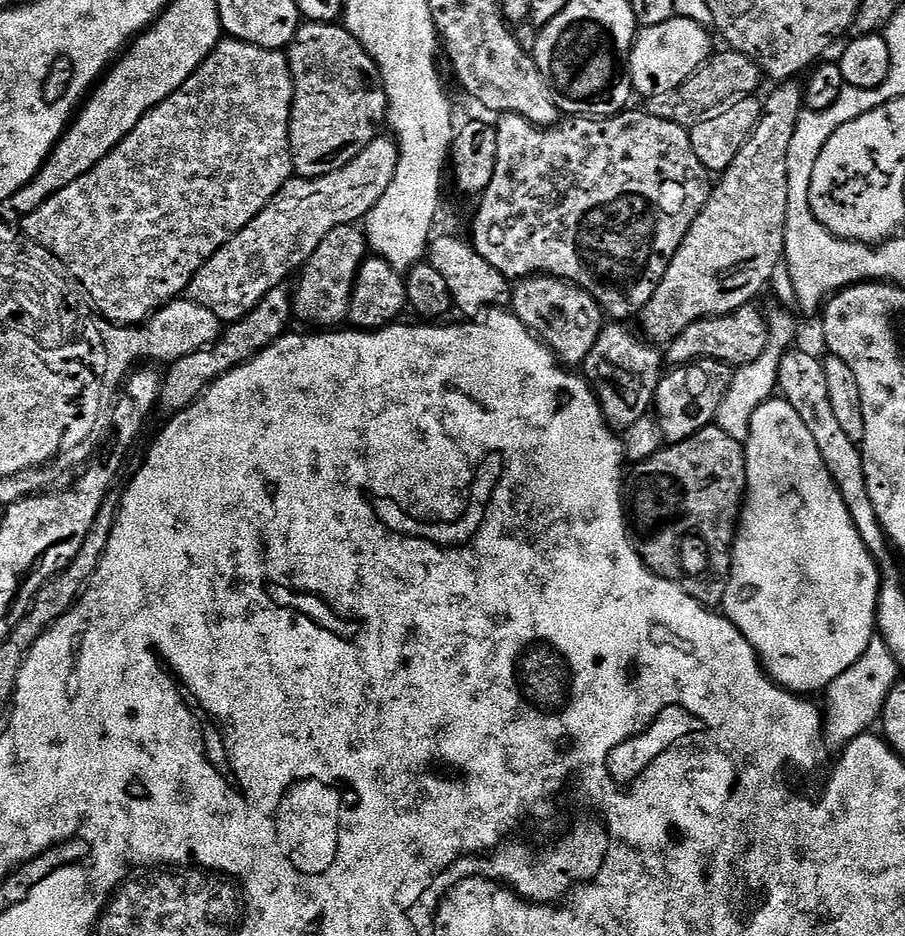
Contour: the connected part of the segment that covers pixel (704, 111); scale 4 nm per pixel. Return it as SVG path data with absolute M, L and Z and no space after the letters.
M717 51L709 56L707 62L694 75L686 78L682 86L670 90L670 94L647 97L647 112L666 122L674 122L678 126L691 130L694 126L698 126L698 122L707 122L710 118L718 118L728 113L747 96L756 96L759 93L760 80L762 81L759 64L741 52L723 51Z

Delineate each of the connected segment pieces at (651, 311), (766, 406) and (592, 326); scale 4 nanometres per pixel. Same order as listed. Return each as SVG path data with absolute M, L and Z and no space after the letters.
M795 79L775 85L776 89L762 104L762 115L756 128L750 134L746 146L738 150L738 158L715 181L710 198L704 209L694 218L694 226L686 234L678 254L666 270L660 288L654 290L654 298L646 302L640 311L639 331L653 345L667 346L678 338L694 322L711 316L725 316L742 306L753 303L760 291L767 289L772 275L781 267L784 259L784 235L786 234L786 194L788 193L788 175L786 174L786 156L790 154L790 142L794 138L794 126L804 107L804 90Z
M771 398L758 406L750 419L749 434L744 444L746 454L746 478L748 491L744 494L744 503L740 510L740 518L736 530L736 539L732 542L732 574L728 578L726 594L722 605L723 615L750 642L756 651L765 672L789 692L797 694L823 693L838 678L838 674L846 674L862 654L870 646L870 642L877 635L876 603L880 593L880 572L876 568L874 558L866 550L854 522L850 522L850 510L846 510L846 502L842 502L842 494L838 494L838 486L830 478L830 470L822 462L822 454L818 454L818 445L814 442L814 434L806 430L806 422L798 418L794 406L790 406L782 398Z
M529 276L521 280L513 287L511 311L527 326L533 336L539 338L556 357L557 361L564 366L583 365L586 354L594 350L594 342L598 342L600 332L606 323L606 313L590 293L582 290L579 283L560 280L557 276Z

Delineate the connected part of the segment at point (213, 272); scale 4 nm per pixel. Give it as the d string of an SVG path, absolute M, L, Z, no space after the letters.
M381 134L374 142L370 142L370 146L366 146L366 150L362 150L362 154L358 154L358 158L354 158L354 162L342 166L342 170L334 170L334 174L326 174L313 180L289 180L286 186L282 186L279 194L241 232L234 234L234 238L230 238L230 242L219 248L208 259L206 266L202 266L198 274L194 274L186 293L187 299L198 302L198 306L206 310L214 310L221 322L240 320L250 314L250 310L254 310L254 306L258 306L258 302L262 302L262 298L270 294L274 286L289 279L287 276L291 274L292 268L303 269L314 250L318 250L322 238L326 238L326 234L330 234L334 226L363 221L368 211L378 202L378 198L386 194L386 186L394 182L399 157L399 144L391 135Z

